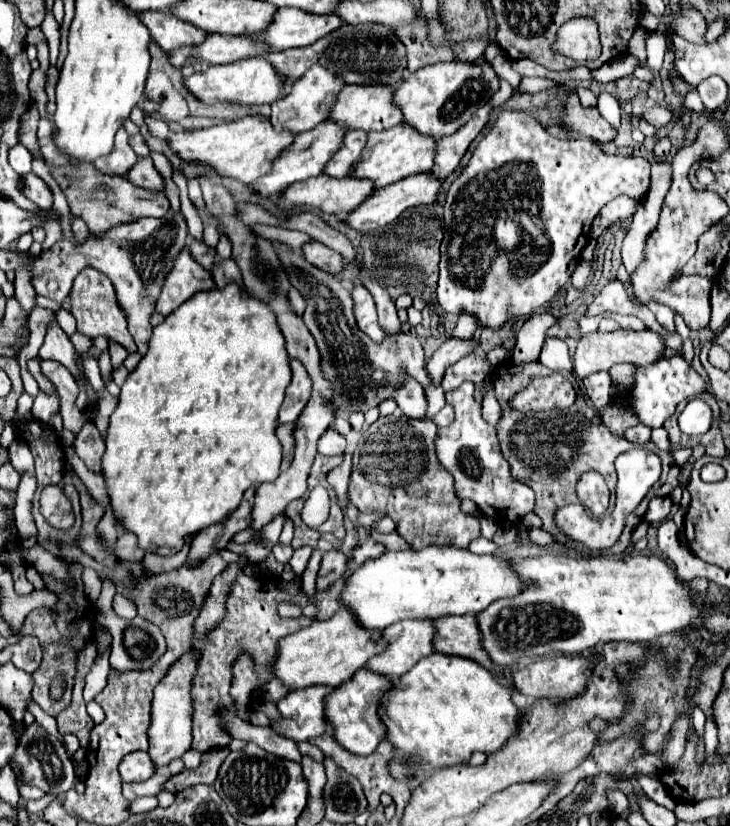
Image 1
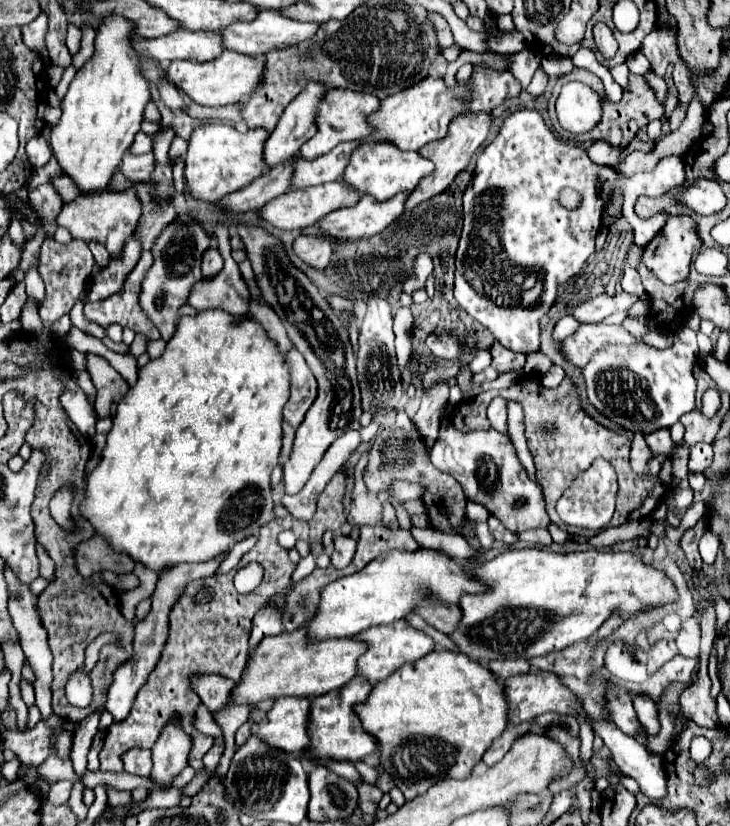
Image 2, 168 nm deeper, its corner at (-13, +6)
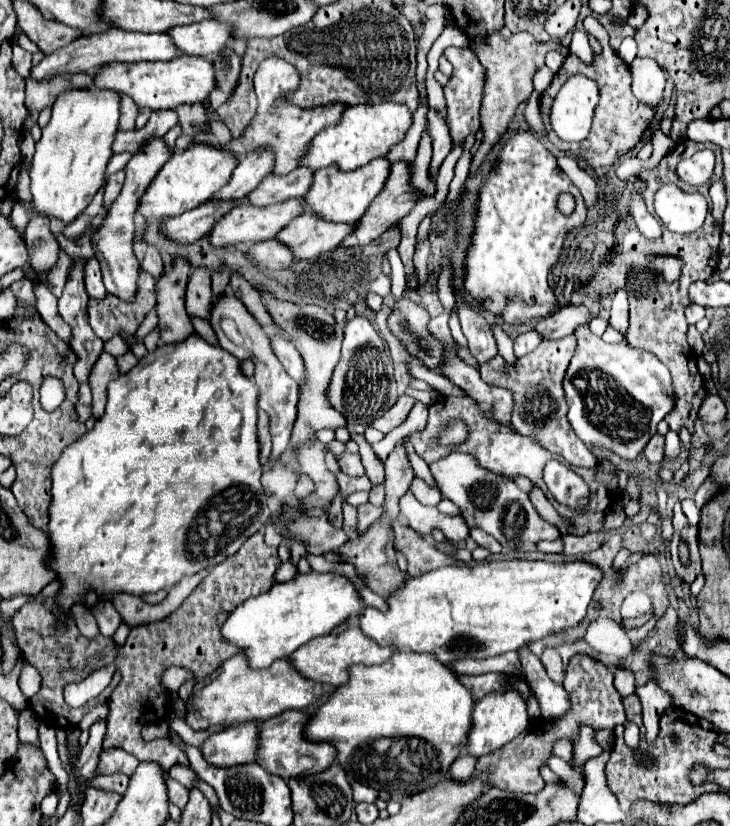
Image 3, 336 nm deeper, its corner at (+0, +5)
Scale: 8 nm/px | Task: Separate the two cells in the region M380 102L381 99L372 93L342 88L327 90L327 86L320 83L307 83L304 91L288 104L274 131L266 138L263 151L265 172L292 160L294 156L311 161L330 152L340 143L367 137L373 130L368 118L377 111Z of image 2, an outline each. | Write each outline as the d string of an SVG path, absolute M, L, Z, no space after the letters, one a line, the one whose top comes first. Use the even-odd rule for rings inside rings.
M307 83L304 91L299 93L297 98L288 104L286 110L284 110L284 114L280 116L274 131L269 133L269 137L266 138L266 142L264 143L265 172L269 172L276 165L290 161L294 156L298 156L299 147L302 147L303 143L306 143L306 141L309 141L314 136L315 132L317 132L315 123L316 110L326 91L327 86L322 86L320 83Z
M342 88L327 90L322 96L315 114L317 132L309 141L303 143L302 147L299 147L298 157L311 161L330 152L340 143L358 141L367 137L373 130L368 118L377 111L378 107L380 107L380 102L381 99L378 99L372 93Z

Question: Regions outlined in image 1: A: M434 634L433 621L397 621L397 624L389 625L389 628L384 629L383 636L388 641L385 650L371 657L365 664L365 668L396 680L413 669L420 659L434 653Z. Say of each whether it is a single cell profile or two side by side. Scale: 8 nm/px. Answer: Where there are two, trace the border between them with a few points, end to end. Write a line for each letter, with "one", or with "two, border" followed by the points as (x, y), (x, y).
A: one

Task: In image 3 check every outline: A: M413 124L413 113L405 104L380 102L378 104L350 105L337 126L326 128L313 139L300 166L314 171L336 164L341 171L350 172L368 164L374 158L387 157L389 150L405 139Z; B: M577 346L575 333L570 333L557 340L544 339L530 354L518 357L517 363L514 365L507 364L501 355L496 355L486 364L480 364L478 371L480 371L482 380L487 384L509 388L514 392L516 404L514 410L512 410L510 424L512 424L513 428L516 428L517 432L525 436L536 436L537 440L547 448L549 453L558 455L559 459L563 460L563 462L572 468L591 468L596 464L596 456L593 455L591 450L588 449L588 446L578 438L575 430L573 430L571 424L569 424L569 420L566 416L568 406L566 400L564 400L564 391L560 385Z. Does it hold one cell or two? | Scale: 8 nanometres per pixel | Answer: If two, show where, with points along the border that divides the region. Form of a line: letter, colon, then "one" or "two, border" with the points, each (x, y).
A: one
B: one

